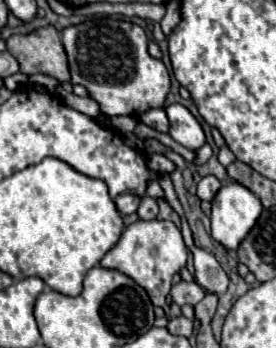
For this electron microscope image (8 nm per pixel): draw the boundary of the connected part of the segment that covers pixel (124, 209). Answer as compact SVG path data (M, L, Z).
M122 193L114 201L116 201L116 207L118 207L118 211L122 215L130 215L130 213L134 213L138 209L140 195L136 195L136 193Z

